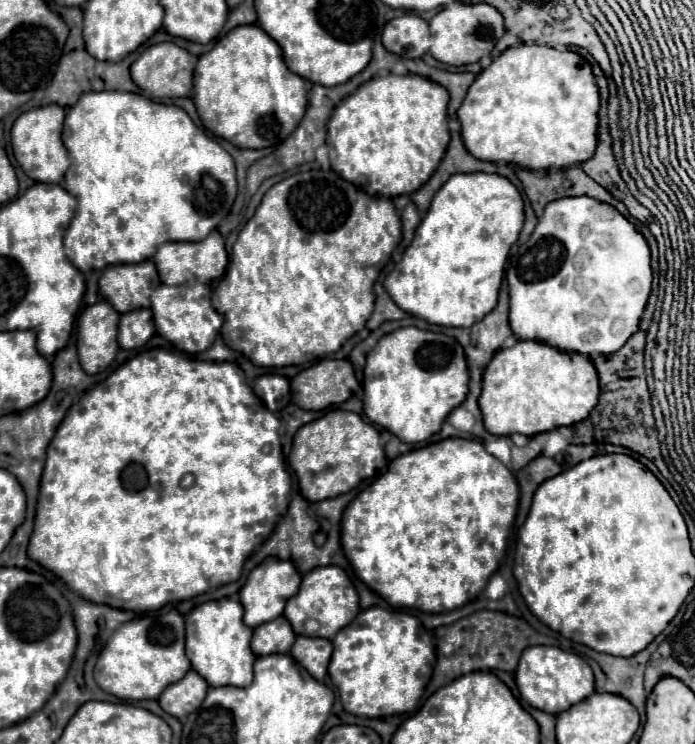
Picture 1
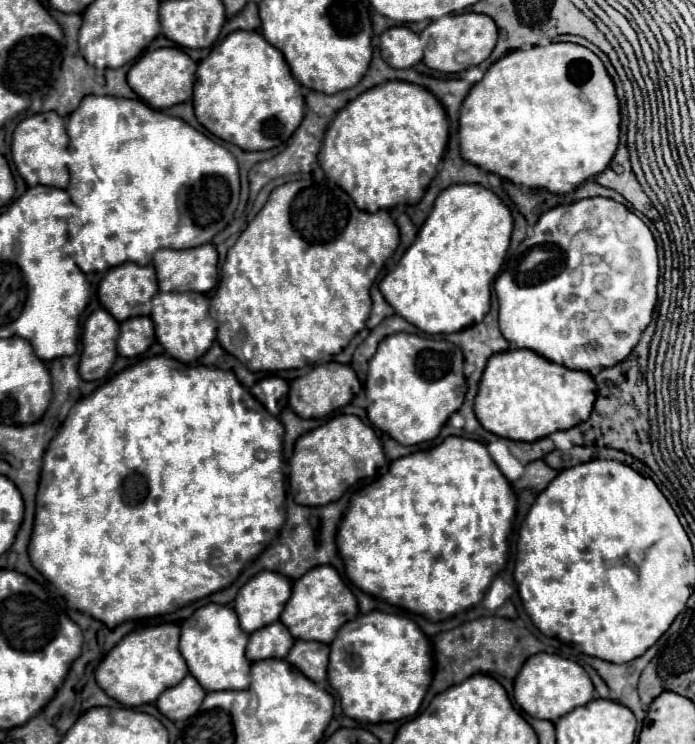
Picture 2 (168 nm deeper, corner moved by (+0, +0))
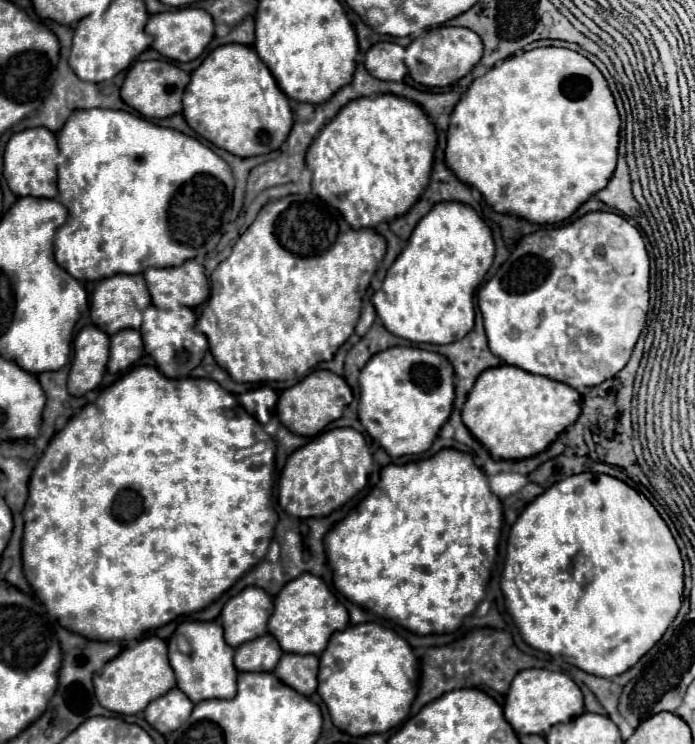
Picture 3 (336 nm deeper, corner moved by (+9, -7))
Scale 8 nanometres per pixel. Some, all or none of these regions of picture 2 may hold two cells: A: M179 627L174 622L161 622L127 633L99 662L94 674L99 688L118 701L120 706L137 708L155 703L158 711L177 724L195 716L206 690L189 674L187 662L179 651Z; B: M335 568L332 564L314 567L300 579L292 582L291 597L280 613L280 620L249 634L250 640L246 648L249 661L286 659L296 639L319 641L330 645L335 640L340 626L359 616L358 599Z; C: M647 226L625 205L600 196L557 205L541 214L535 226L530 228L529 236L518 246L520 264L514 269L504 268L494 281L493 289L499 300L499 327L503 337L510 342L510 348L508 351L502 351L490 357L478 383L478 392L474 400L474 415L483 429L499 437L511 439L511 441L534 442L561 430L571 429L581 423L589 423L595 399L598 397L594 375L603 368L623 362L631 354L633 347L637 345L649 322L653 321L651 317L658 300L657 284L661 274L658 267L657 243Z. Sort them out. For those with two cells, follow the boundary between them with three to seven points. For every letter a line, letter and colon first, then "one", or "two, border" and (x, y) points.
A: two, border (188, 674), (177, 684), (166, 688), (158, 696), (155, 703)
B: two, border (279, 620), (288, 629), (295, 639)
C: two, border (510, 348), (530, 348), (554, 362), (564, 364), (570, 368), (586, 370), (593, 376)

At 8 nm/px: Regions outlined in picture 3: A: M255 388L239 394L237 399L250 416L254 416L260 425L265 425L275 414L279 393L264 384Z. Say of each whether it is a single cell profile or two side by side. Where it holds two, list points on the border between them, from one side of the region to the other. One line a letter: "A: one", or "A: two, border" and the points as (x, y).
A: one

